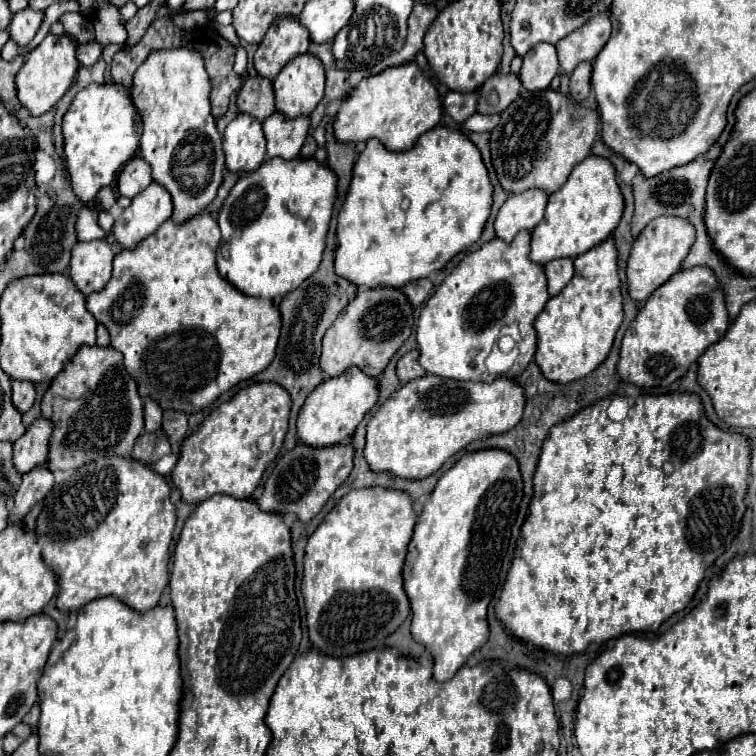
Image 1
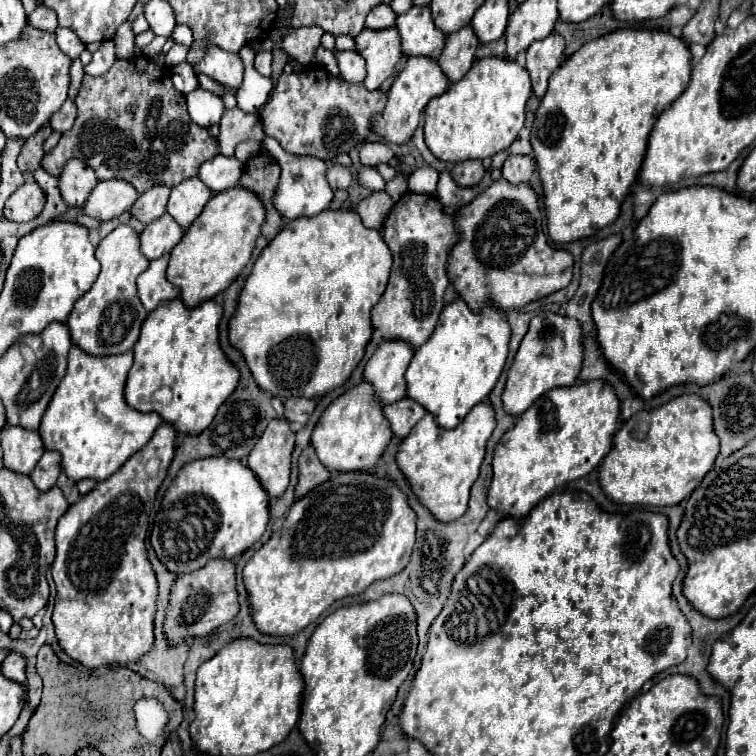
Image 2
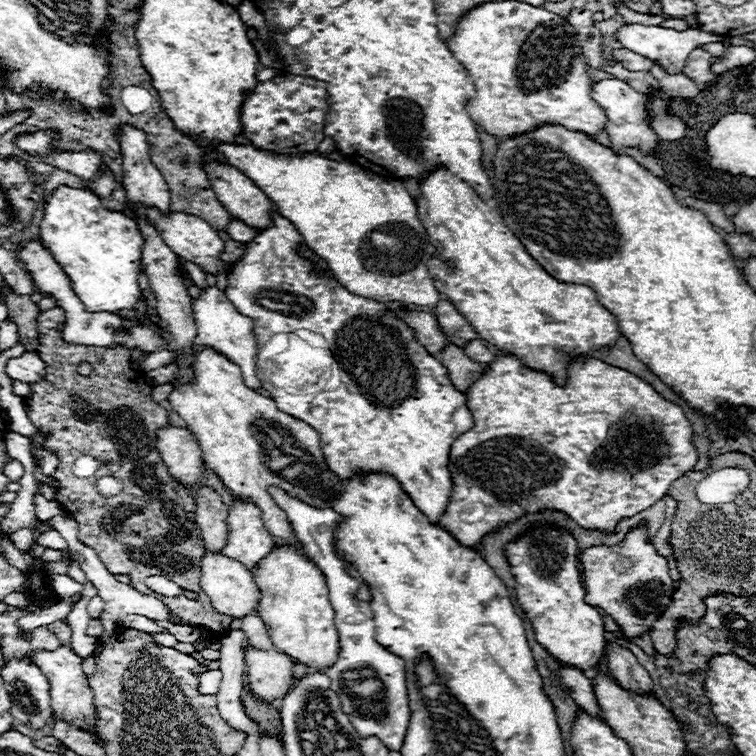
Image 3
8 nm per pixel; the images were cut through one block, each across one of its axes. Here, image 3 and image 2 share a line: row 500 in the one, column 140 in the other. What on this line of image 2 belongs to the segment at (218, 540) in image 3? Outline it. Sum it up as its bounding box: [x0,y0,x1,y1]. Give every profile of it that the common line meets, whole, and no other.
[132,186,170,224]

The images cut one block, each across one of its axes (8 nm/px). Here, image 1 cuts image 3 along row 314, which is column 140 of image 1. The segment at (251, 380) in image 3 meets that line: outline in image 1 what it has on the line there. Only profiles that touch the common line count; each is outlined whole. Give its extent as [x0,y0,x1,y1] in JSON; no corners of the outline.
[112,182,172,250]

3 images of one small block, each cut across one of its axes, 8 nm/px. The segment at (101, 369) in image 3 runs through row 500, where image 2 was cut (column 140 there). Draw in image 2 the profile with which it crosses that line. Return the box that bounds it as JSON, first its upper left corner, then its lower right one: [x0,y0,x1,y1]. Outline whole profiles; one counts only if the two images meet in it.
[42,56,218,194]

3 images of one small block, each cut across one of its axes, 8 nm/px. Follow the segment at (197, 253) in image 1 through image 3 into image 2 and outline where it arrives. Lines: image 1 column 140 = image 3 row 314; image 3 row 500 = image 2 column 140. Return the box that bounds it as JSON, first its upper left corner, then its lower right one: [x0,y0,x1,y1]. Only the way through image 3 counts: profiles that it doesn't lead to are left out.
[38,346,162,482]

